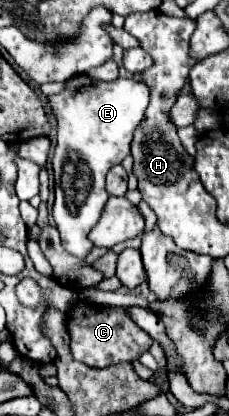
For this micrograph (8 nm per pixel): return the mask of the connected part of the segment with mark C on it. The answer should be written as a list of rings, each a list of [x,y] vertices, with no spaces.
[[[78,298],[72,310],[68,312],[66,326],[72,338],[70,340],[72,358],[78,362],[84,362],[86,366],[94,366],[94,368],[104,368],[116,362],[138,360],[152,344],[152,338],[140,326],[136,326],[130,318],[126,318],[122,308],[108,306],[106,310],[102,310],[102,306],[94,306],[82,298]]]

